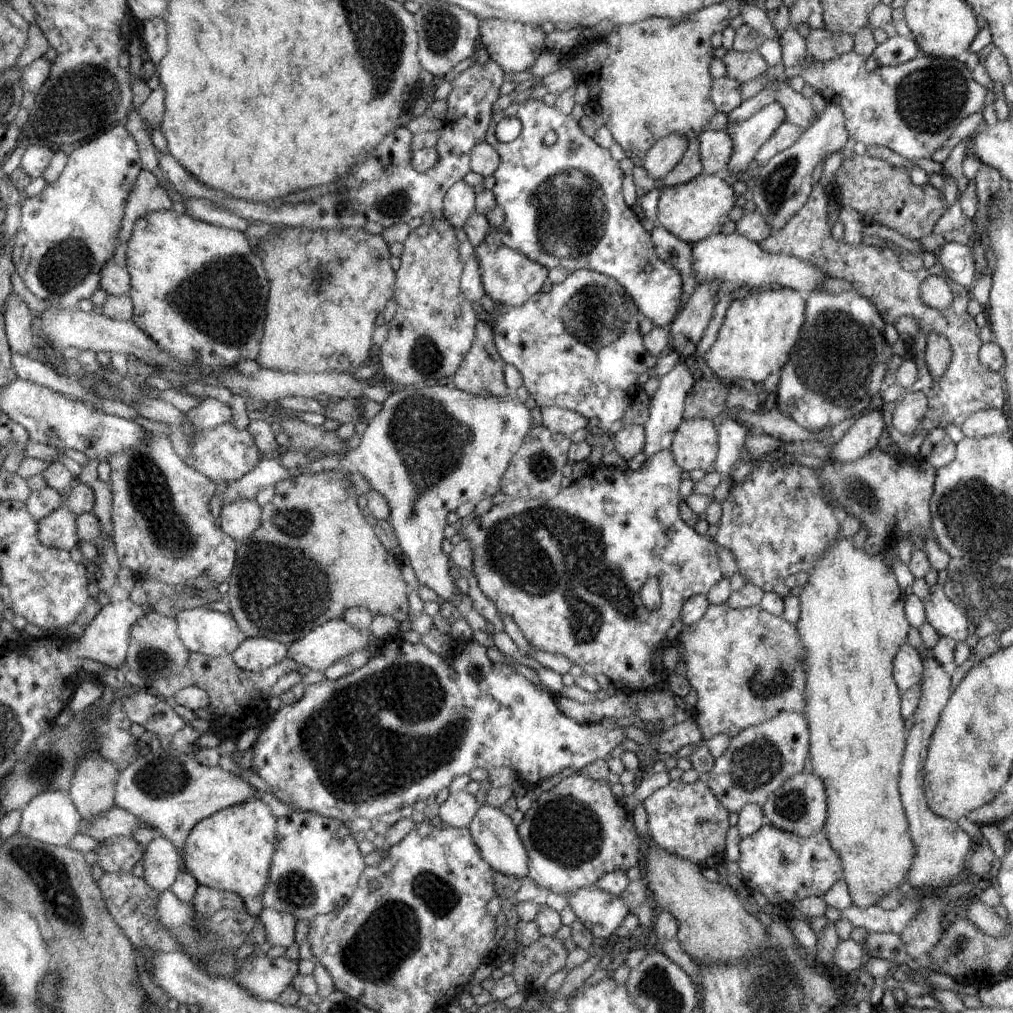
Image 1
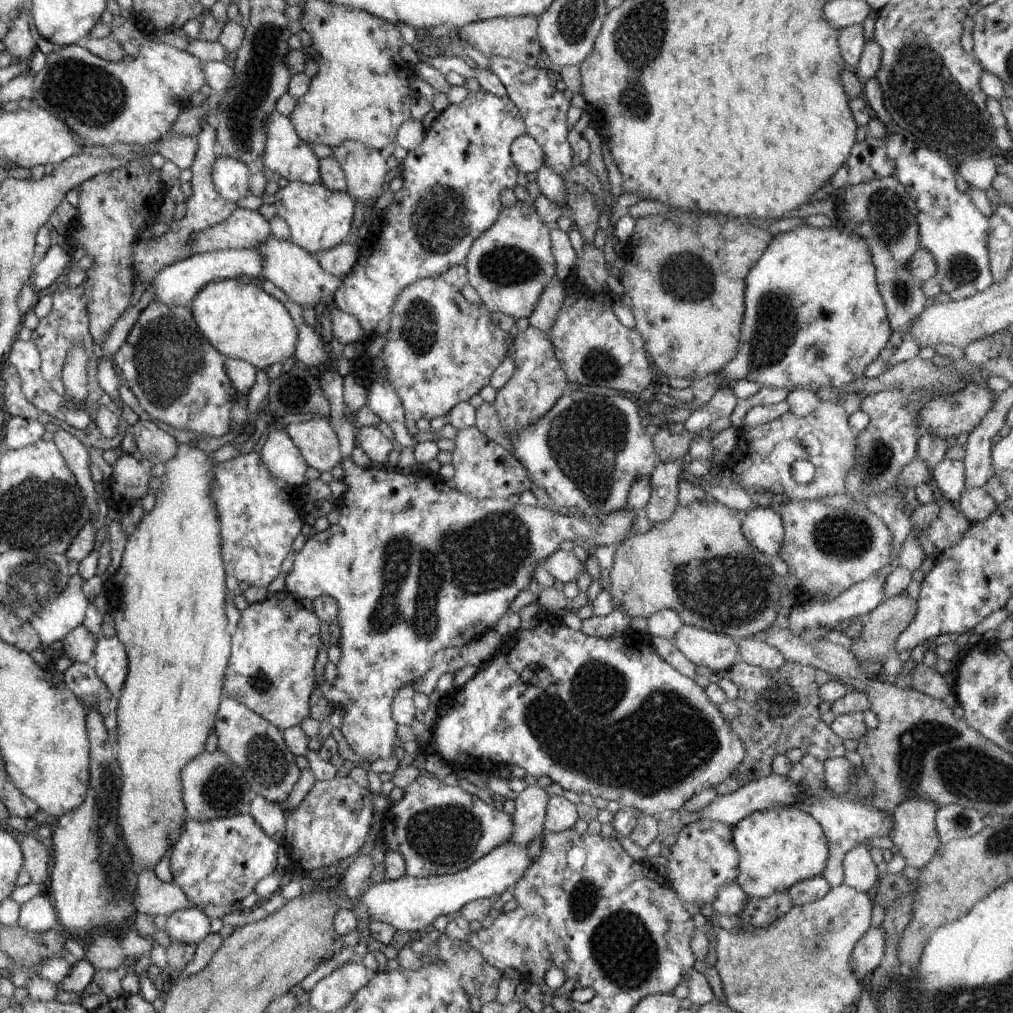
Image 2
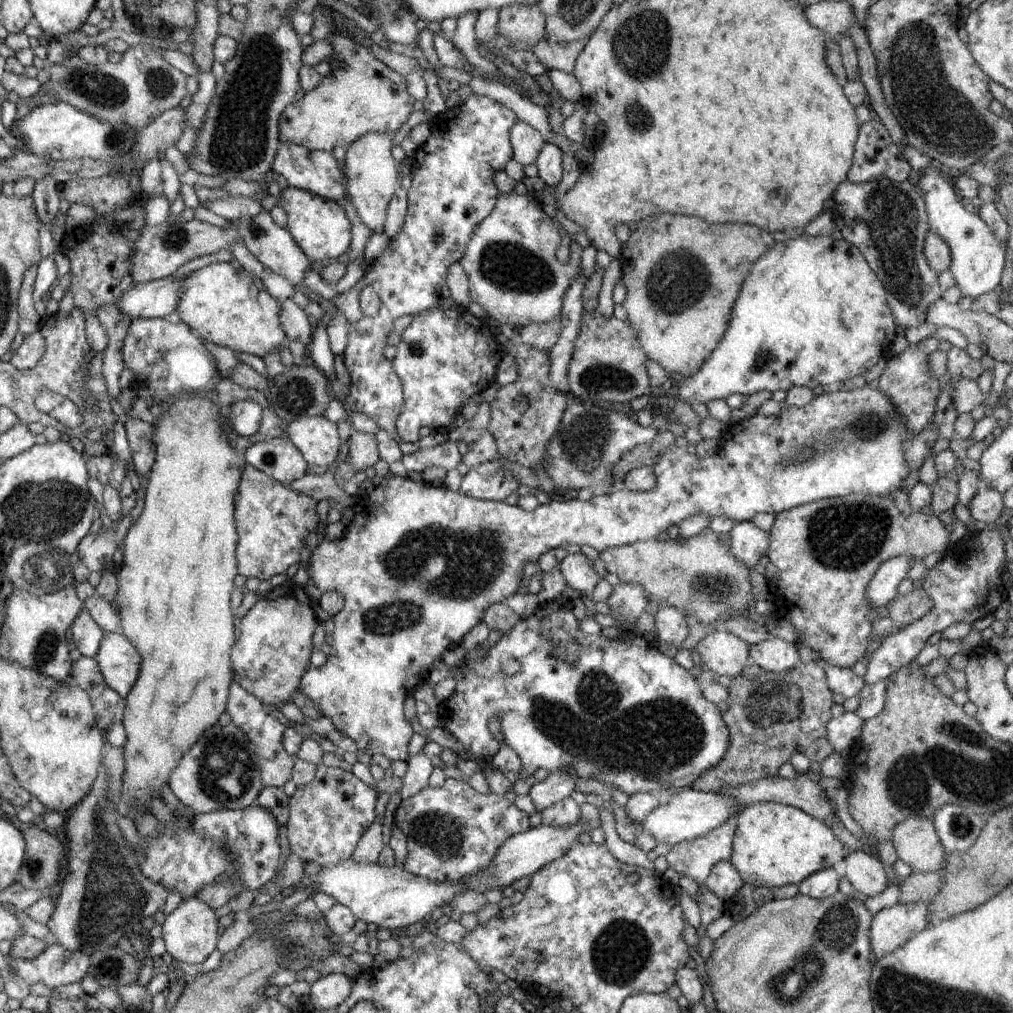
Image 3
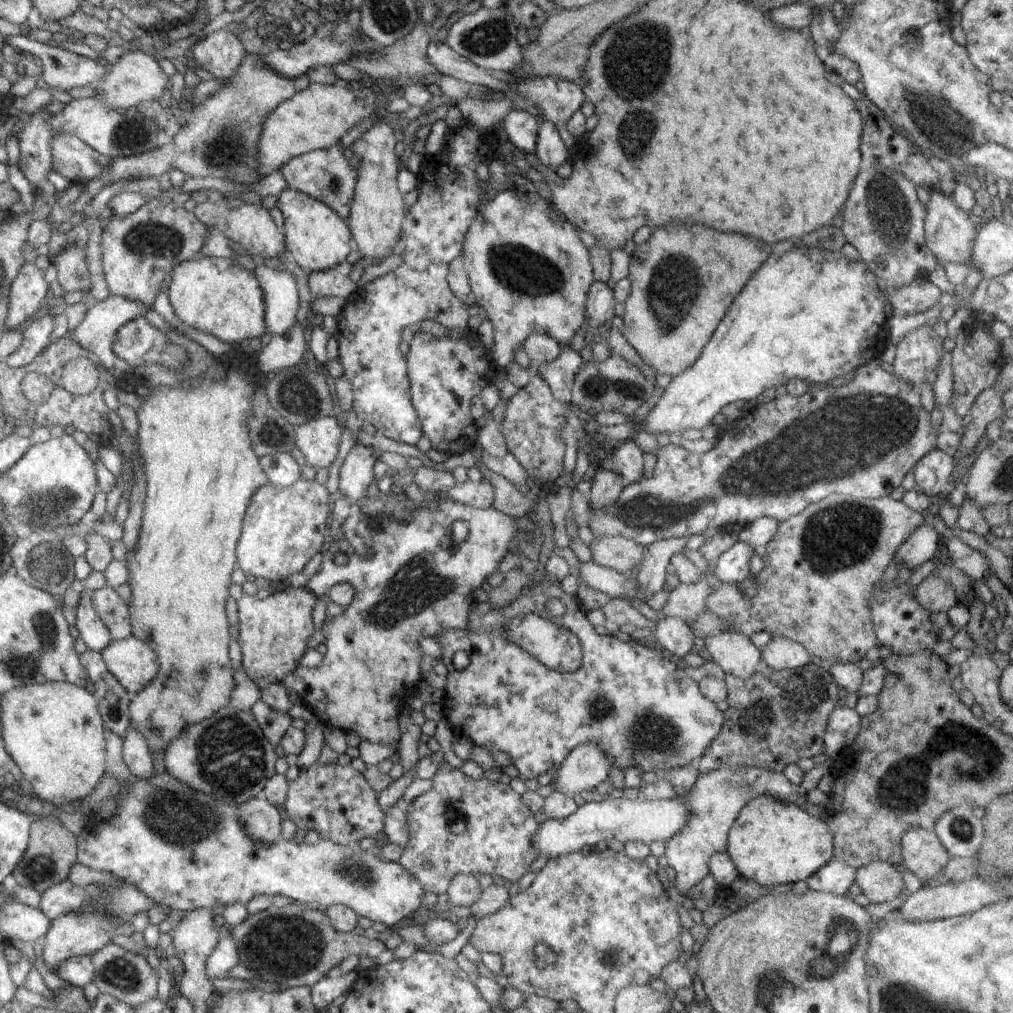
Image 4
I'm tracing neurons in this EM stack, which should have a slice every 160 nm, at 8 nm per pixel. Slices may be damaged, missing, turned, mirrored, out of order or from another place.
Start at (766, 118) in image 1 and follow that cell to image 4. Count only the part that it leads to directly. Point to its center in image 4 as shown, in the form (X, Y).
(325, 175)

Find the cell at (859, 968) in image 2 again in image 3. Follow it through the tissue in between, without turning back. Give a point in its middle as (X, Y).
(891, 928)

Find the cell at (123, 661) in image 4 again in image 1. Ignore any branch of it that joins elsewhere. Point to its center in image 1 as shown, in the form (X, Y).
(906, 663)

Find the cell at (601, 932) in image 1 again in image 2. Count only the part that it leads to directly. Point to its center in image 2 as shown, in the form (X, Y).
(411, 904)

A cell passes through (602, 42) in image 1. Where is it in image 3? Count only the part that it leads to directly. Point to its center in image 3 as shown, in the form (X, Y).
(363, 97)

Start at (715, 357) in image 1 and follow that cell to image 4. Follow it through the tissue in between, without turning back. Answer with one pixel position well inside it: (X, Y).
(217, 296)

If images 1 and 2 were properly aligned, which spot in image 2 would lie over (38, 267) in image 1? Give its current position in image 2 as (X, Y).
(974, 267)

